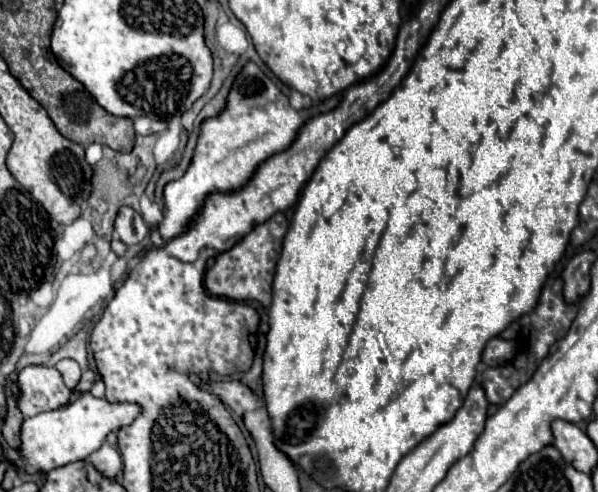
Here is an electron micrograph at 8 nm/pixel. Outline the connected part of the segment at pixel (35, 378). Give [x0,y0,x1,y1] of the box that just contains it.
[19,366,71,418]

